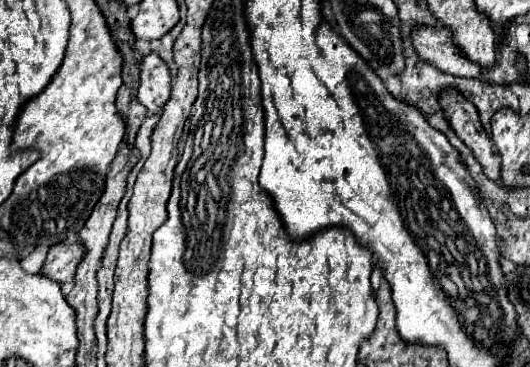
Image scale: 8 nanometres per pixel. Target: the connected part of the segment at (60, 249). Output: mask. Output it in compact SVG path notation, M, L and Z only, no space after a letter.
M59 243L59 245L49 249L41 273L57 283L73 281L75 269L77 269L83 253L85 253L85 249L79 243L73 243L73 245Z

